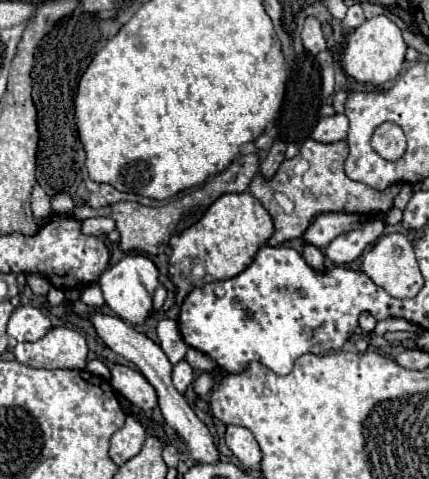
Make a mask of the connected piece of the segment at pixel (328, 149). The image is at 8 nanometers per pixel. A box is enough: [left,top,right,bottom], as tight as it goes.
[249,139,403,247]

